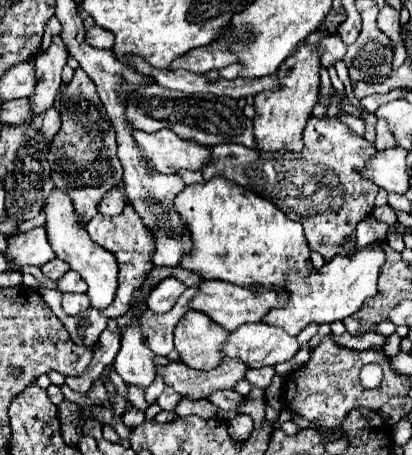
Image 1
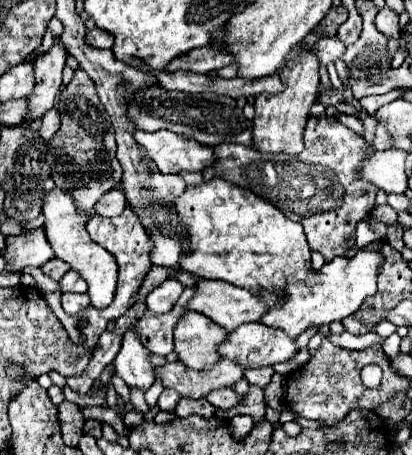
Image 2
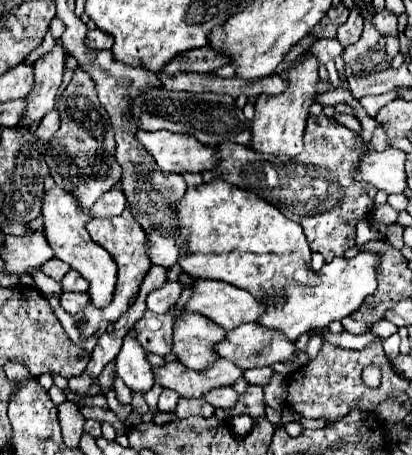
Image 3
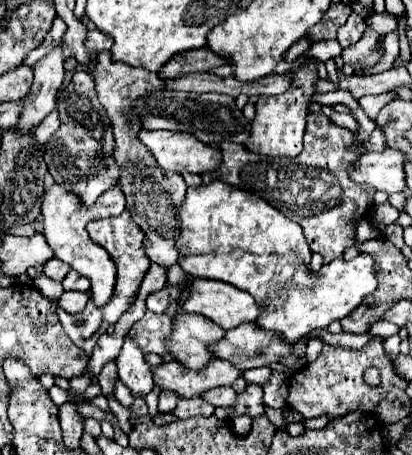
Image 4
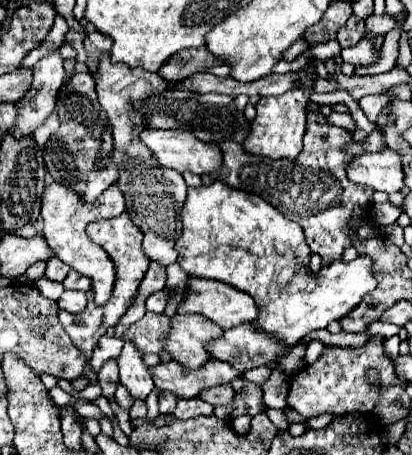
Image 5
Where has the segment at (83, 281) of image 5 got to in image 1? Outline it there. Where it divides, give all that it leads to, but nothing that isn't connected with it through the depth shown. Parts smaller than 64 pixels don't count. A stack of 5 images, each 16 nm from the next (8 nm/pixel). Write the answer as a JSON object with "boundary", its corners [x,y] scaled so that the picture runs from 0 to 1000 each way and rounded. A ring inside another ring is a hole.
{"boundary":[[[170,593],[165,602],[155,602],[146,615],[141,615],[141,637],[146,642],[209,642],[214,629],[209,620],[199,615],[199,607],[180,593]]]}

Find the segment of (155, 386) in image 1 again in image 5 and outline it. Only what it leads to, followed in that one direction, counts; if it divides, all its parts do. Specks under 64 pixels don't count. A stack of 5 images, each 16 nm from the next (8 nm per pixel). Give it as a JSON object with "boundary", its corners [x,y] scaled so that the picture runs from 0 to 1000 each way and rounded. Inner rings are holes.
{"boundary":[[[374,857],[359,868],[359,875],[354,875],[352,886],[357,892],[357,912],[354,916],[364,925],[374,925],[374,921],[388,910],[386,908],[386,897],[383,897],[383,868],[386,868],[386,857]]]}

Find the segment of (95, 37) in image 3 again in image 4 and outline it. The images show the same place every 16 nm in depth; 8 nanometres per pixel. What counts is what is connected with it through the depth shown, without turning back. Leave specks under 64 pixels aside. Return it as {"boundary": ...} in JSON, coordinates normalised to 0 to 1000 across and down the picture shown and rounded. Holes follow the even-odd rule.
{"boundary":[[[228,66],[228,70],[214,70],[214,79],[209,79],[209,88],[204,88],[204,101],[209,101],[214,114],[218,114],[218,141],[228,141],[243,114],[272,105],[272,88],[267,88],[267,79],[248,75],[243,66]]]}

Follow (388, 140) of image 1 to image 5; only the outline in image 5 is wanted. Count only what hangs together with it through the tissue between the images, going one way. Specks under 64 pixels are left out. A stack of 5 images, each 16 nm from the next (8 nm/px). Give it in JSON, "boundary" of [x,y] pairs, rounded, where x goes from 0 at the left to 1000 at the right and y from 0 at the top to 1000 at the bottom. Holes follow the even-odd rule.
{"boundary":[[[908,286],[903,295],[893,295],[893,303],[883,312],[874,312],[879,334],[917,334],[922,325],[932,325],[932,299],[922,286]]]}

